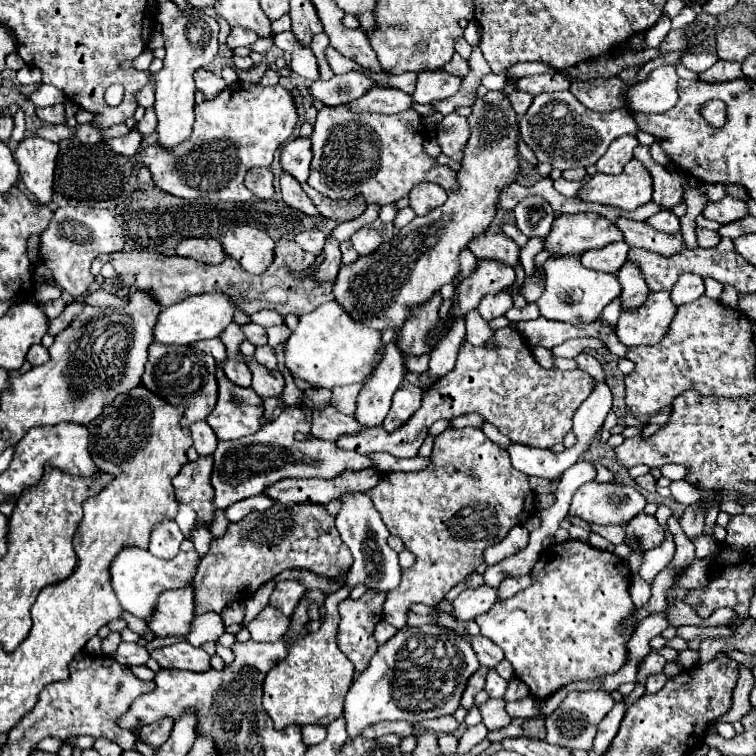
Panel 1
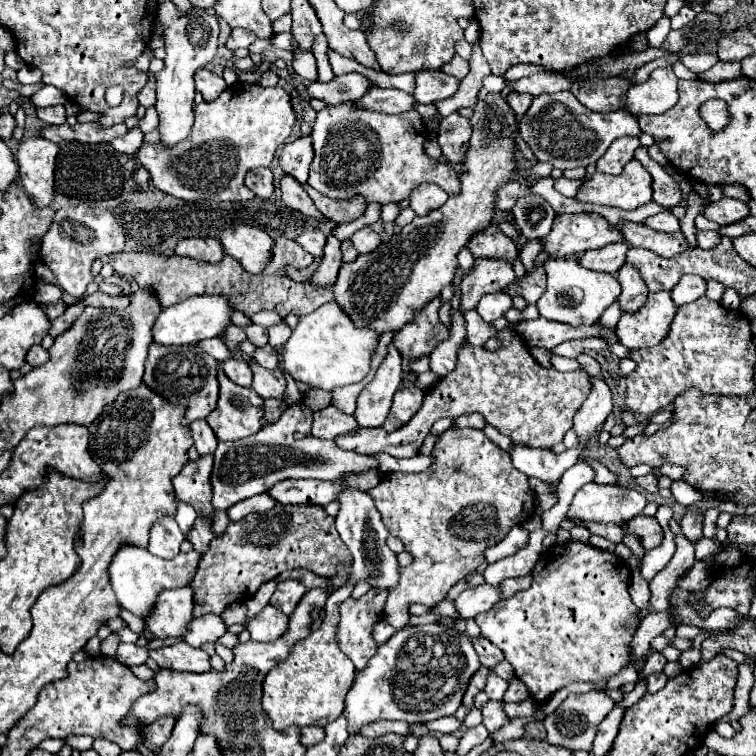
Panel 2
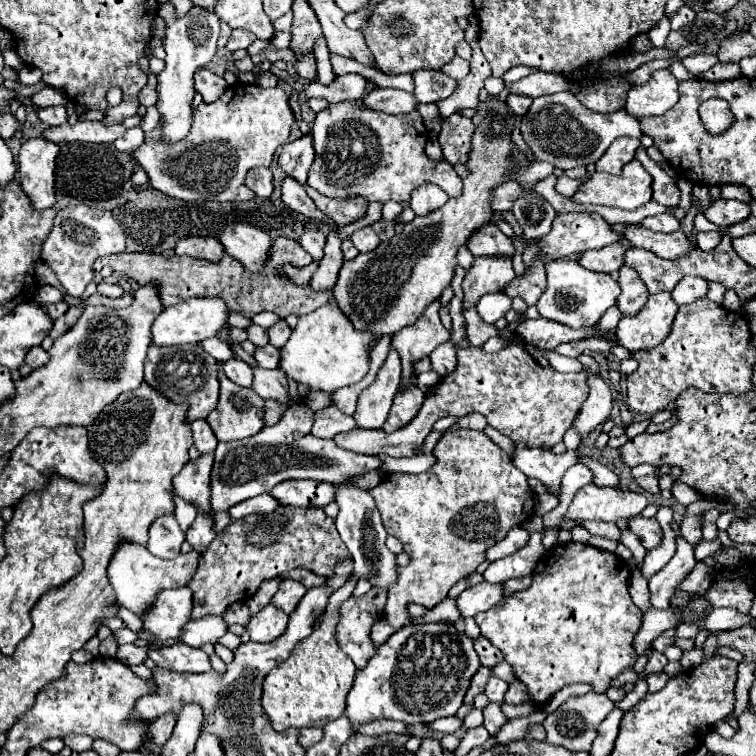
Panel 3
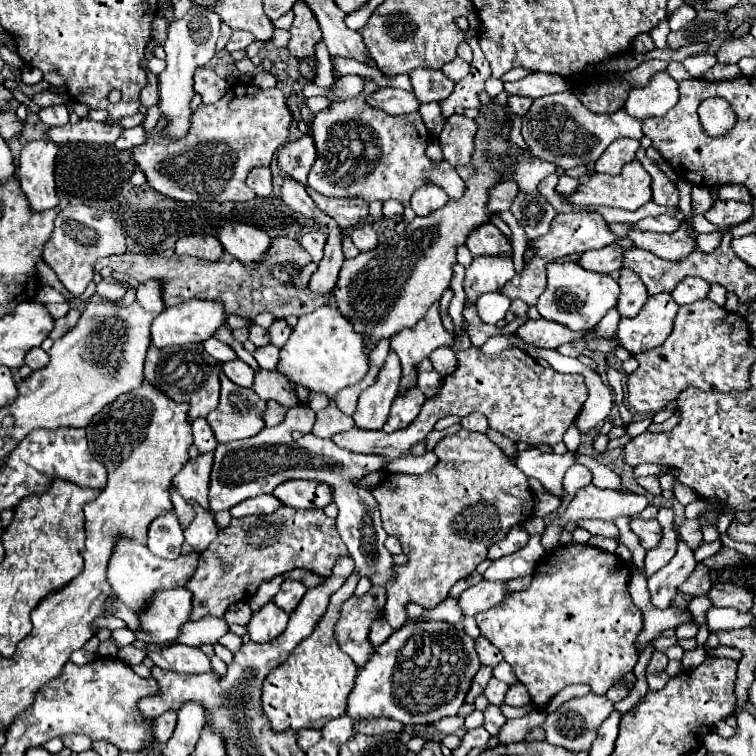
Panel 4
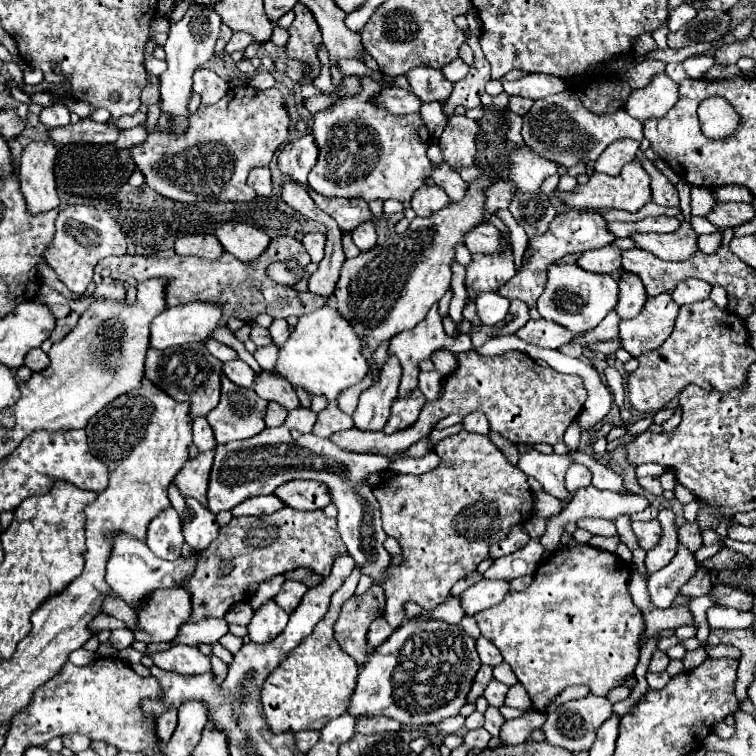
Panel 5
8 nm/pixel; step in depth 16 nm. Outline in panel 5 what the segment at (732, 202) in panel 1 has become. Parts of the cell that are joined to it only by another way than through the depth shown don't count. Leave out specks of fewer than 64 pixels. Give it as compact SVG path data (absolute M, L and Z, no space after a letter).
M716 202L716 206L706 214L706 218L714 226L724 230L726 226L734 228L734 226L740 226L740 224L752 220L754 212L752 212L752 204L742 204L742 202L722 204L722 202Z

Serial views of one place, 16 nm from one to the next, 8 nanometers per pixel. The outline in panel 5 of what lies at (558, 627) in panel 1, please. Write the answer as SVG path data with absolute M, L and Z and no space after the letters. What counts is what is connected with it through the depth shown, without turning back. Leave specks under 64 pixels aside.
M588 544L584 546L564 546L564 548L558 548L554 550L552 554L548 552L536 572L534 572L534 580L532 584L524 590L524 592L510 592L500 604L488 608L488 612L478 612L476 616L476 622L478 622L478 628L482 630L482 636L488 638L504 656L504 662L508 662L518 678L518 682L524 684L524 688L528 690L530 694L530 700L532 700L532 708L538 710L538 712L544 712L552 702L554 698L566 688L566 686L572 686L572 684L586 684L590 686L590 692L596 694L596 696L606 696L610 688L614 686L620 686L624 684L626 676L634 672L634 666L638 664L638 658L640 658L640 648L638 648L638 638L640 638L640 632L644 630L644 618L642 618L642 612L632 604L632 598L630 598L630 592L628 592L628 564L622 562L616 554L610 554L610 552L604 552L604 550L598 550L598 548L592 548Z

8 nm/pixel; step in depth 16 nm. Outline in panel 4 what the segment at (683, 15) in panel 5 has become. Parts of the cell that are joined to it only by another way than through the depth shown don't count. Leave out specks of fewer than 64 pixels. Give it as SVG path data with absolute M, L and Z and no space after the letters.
M684 4L680 10L676 10L672 16L669 16L668 20L670 30L679 30L682 26L684 26L684 24L688 24L694 16L696 16L696 12L694 12L690 6L686 6L686 4Z

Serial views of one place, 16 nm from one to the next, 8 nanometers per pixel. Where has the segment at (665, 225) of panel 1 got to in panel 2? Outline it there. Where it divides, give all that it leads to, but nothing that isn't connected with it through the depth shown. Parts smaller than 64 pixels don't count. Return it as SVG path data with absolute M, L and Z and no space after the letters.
M664 210L664 212L656 214L656 216L646 218L644 224L650 226L650 228L654 228L654 230L658 230L658 232L666 232L666 234L672 234L672 232L680 230L678 218L672 212L668 212L668 210Z

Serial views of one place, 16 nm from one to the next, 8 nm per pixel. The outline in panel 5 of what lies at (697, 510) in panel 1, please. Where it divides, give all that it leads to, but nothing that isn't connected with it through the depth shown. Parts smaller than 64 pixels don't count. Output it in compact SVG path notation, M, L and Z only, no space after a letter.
M692 520L692 522L686 522L684 526L680 526L678 538L682 544L688 544L688 548L692 548L692 552L696 552L702 546L702 534L698 528L698 520Z

